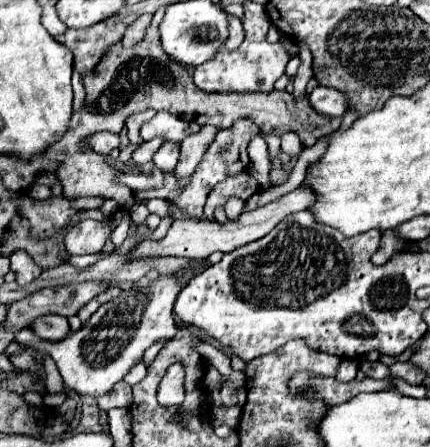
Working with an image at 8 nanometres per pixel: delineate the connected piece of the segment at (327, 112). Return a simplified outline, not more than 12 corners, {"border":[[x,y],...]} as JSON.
{"border":[[316,86],[308,98],[318,114],[336,118],[346,98],[336,88]]}

